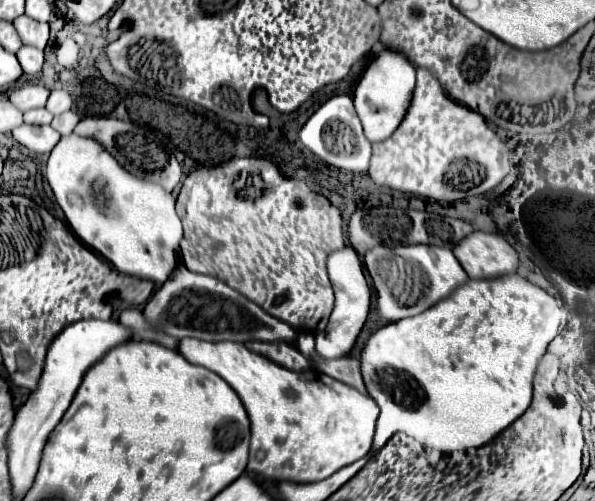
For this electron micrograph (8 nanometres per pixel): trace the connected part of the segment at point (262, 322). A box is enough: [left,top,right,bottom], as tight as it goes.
[144,264,298,342]

